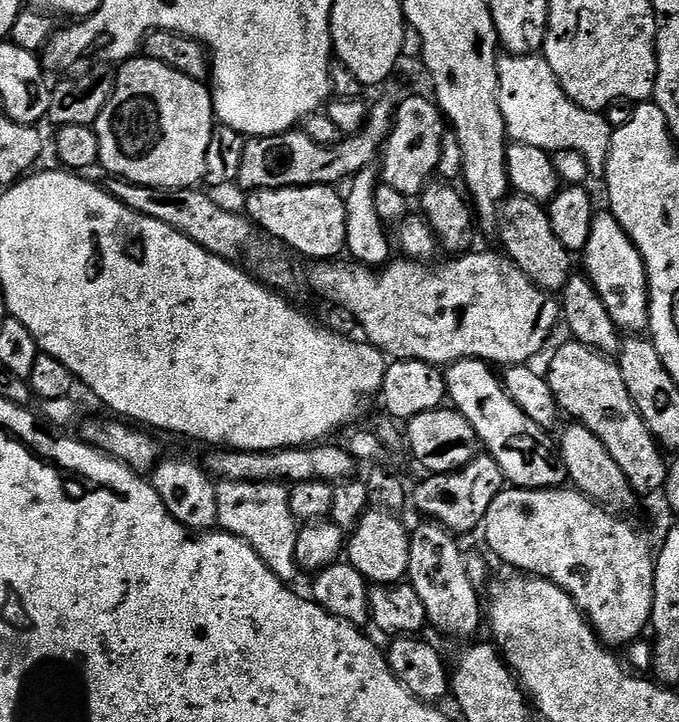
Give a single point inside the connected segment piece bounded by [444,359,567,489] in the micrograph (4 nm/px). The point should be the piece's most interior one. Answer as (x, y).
(529, 458)

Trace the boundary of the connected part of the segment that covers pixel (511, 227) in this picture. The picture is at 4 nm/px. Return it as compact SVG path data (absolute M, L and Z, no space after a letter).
M519 194L509 195L498 209L499 232L500 240L504 243L503 251L508 259L519 266L522 274L530 278L530 282L534 282L546 292L563 293L566 282L574 274L574 256L566 250L566 246L562 246L562 242L558 242L554 229L550 227L548 209L541 201Z

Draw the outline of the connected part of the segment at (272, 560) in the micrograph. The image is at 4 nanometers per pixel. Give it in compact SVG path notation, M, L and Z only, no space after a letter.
M219 481L216 484L218 498L218 526L234 536L242 537L275 574L287 584L300 575L297 562L297 534L300 526L290 510L290 490L278 483L246 483Z

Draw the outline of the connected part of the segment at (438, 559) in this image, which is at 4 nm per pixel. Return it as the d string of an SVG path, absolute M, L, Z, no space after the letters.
M420 522L411 533L410 566L406 577L407 583L418 590L422 606L426 606L429 625L448 636L472 636L482 624L482 596L478 586L468 573L468 560L460 549L455 535L443 524Z

